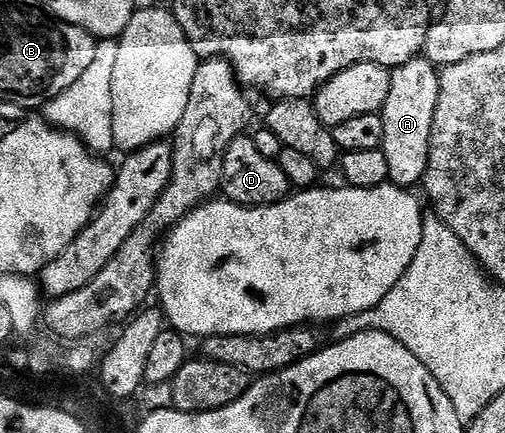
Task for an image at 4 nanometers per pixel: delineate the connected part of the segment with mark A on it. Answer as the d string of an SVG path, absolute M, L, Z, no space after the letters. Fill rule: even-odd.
M424 56L414 58L408 64L396 66L390 70L390 87L388 100L384 104L381 115L384 120L384 160L388 160L388 176L390 182L399 188L414 188L426 177L428 160L430 159L430 141L432 140L432 116L436 116L436 100L440 100L440 70Z

